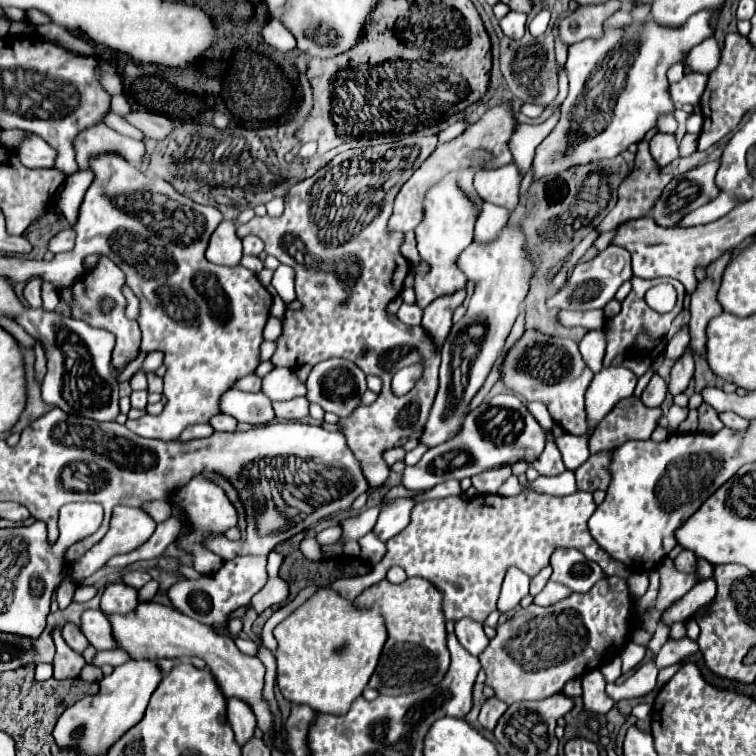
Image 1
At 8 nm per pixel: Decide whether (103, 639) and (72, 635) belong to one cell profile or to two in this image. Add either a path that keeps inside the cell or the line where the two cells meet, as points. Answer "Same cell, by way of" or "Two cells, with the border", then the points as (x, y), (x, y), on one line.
Two cells, with the border (80, 626), (82, 633), (86, 636), (86, 639), (88, 639), (90, 645)

